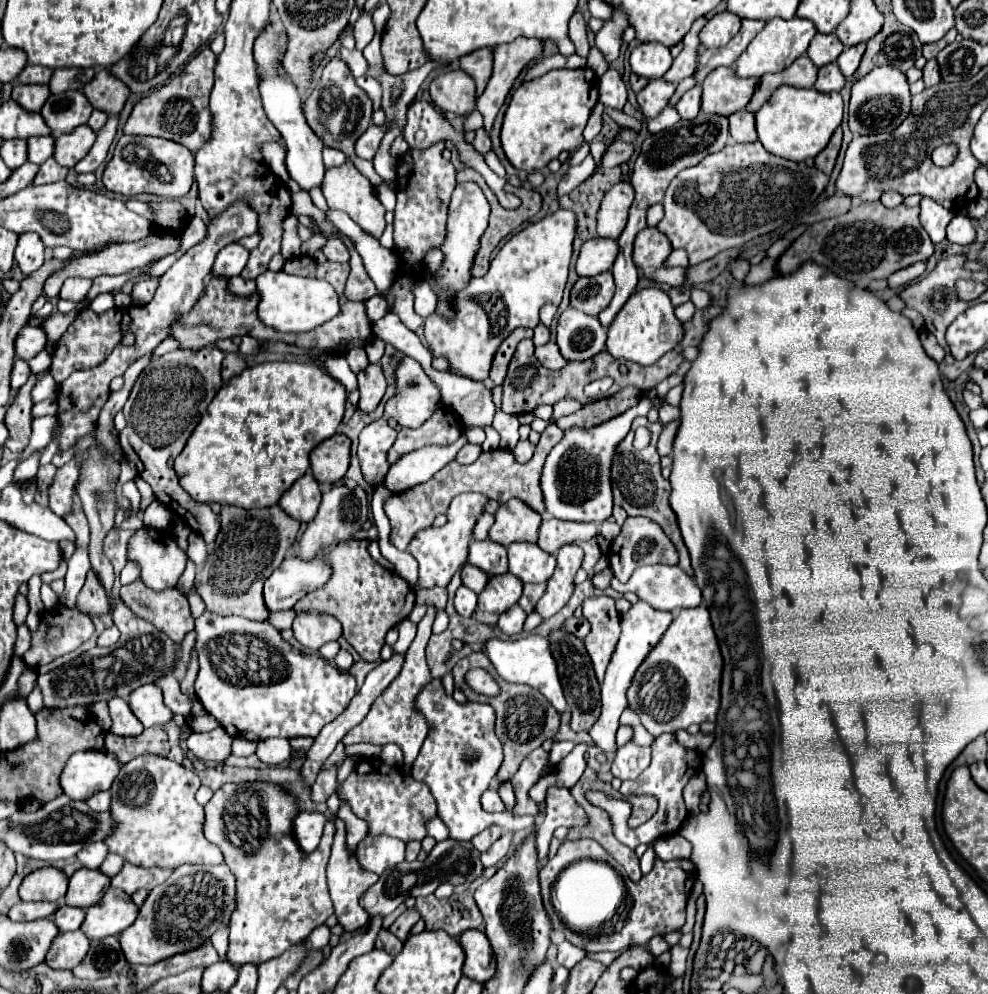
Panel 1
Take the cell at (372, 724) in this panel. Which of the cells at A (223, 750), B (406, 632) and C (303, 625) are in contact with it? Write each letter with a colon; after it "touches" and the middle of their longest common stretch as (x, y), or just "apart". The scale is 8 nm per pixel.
A: apart
B: touches (412, 640)
C: apart

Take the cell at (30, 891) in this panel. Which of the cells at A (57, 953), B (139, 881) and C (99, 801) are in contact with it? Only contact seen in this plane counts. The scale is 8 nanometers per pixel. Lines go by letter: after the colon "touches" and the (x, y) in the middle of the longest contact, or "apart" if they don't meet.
A: apart
B: apart
C: apart

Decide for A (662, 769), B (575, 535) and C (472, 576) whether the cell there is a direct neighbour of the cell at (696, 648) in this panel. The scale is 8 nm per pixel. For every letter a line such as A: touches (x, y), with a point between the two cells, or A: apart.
A: touches (663, 733)
B: apart
C: apart

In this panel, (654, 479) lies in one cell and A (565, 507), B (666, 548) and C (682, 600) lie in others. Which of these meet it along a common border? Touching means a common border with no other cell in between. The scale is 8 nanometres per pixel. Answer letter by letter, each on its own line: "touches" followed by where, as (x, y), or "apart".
A: touches (614, 455)
B: touches (662, 530)
C: touches (684, 571)

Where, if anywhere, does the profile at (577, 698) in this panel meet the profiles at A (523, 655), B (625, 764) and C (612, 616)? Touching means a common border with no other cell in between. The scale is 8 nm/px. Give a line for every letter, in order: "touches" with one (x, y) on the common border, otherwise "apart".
A: touches (557, 673)
B: apart
C: touches (591, 661)

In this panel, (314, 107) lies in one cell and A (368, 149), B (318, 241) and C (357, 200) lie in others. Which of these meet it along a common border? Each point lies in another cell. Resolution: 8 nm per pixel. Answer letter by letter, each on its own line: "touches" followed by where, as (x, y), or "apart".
A: touches (355, 143)
B: apart
C: touches (360, 172)

